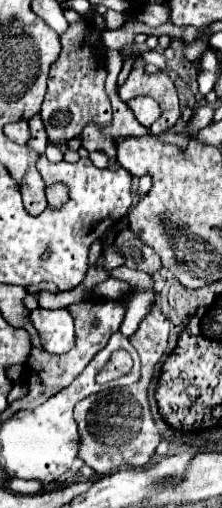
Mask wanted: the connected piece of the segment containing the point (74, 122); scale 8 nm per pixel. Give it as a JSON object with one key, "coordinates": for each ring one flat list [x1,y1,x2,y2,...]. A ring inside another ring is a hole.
{"coordinates":[[74,22,68,30,60,36,62,52,60,58,54,62,48,78,48,90,42,102,42,122,48,134,48,140,54,144,64,144,66,140,78,136,86,124,110,124,112,108,110,100,104,92,106,80,106,60,96,56,94,44,90,42,90,24]]}

